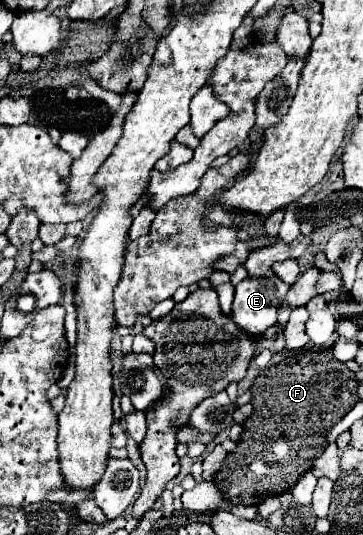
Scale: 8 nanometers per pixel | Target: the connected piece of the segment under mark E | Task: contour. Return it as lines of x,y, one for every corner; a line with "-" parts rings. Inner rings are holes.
275,274
241,280
235,286
231,320
251,336
263,334
269,326
275,326
277,310
281,308
287,290
289,284

